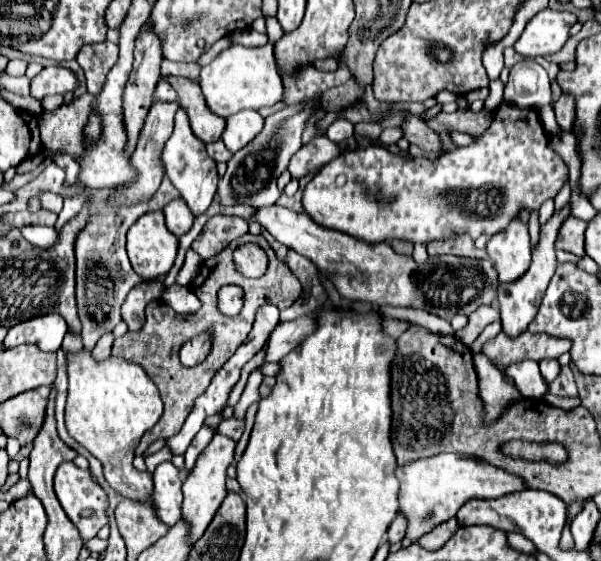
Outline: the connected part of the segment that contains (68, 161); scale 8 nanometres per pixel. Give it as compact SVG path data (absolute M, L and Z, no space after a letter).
M54 155L52 161L66 171L66 185L72 185L78 181L78 173L80 173L80 161L78 159L74 159L72 155Z

